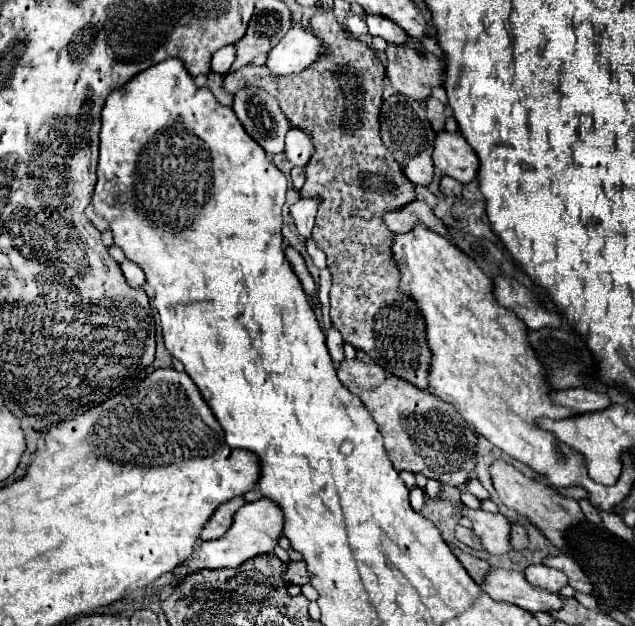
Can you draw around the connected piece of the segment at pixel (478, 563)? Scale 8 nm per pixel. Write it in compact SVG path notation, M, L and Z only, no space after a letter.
M453 547L453 553L455 553L455 555L457 555L457 559L461 561L461 565L467 569L467 573L473 577L473 581L475 581L477 585L483 585L483 575L491 569L491 567L489 567L489 563L487 563L487 561L477 559L475 555L467 555L467 553L459 551L457 547Z

